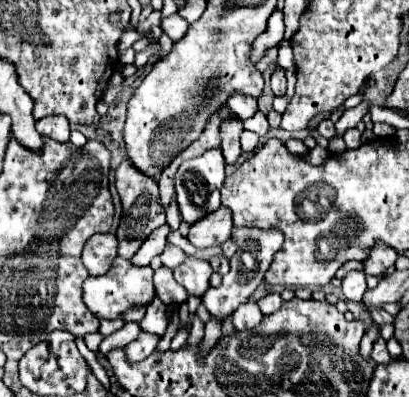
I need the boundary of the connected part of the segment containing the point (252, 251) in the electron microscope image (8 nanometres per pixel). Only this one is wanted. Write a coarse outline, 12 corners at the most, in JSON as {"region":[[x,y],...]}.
{"region":[[233,228],[237,252],[203,294],[223,320],[249,300],[283,246],[281,230]]}

